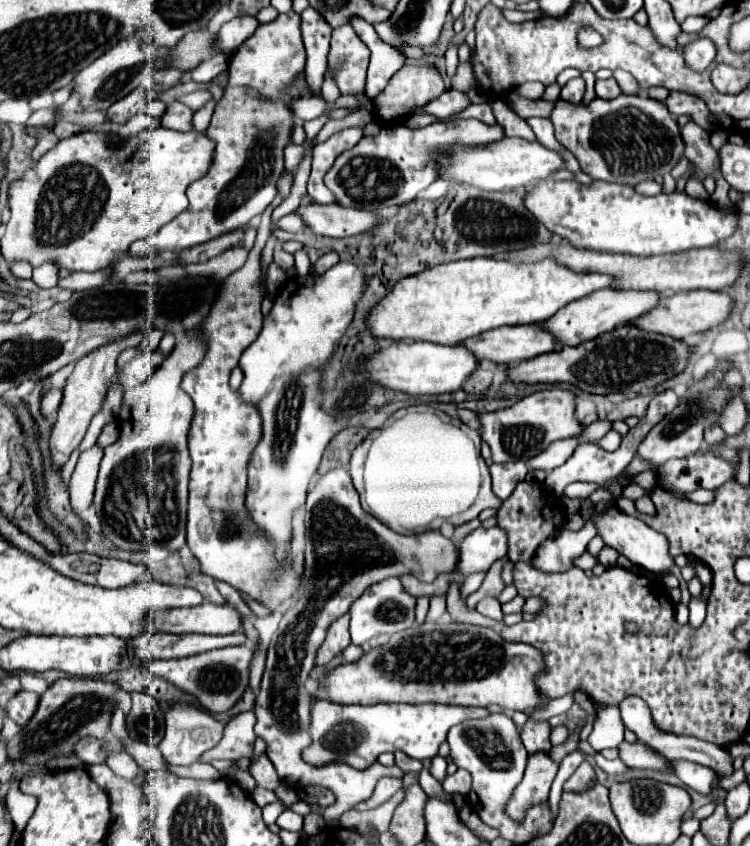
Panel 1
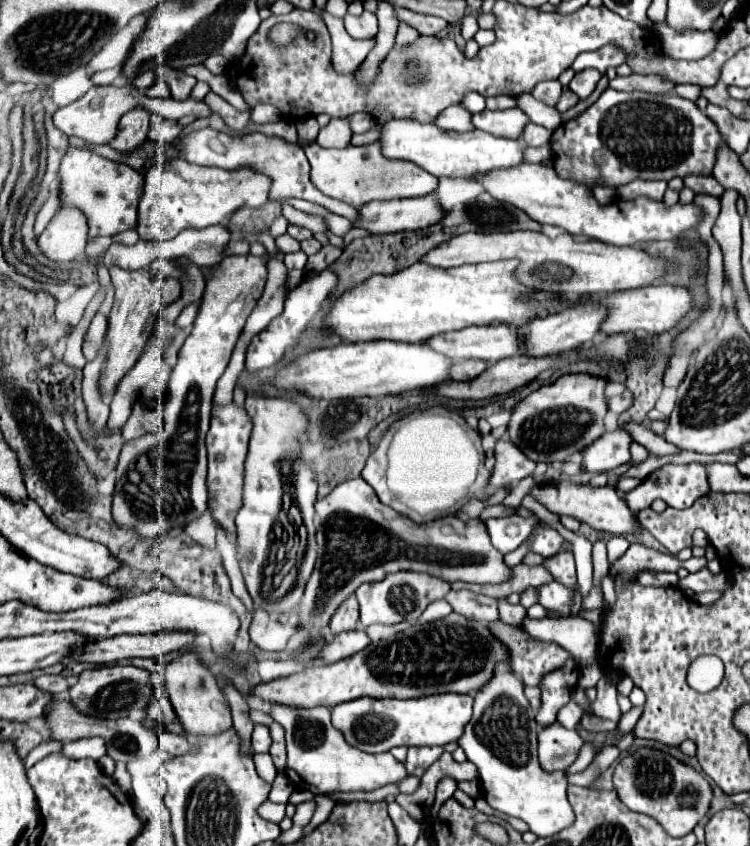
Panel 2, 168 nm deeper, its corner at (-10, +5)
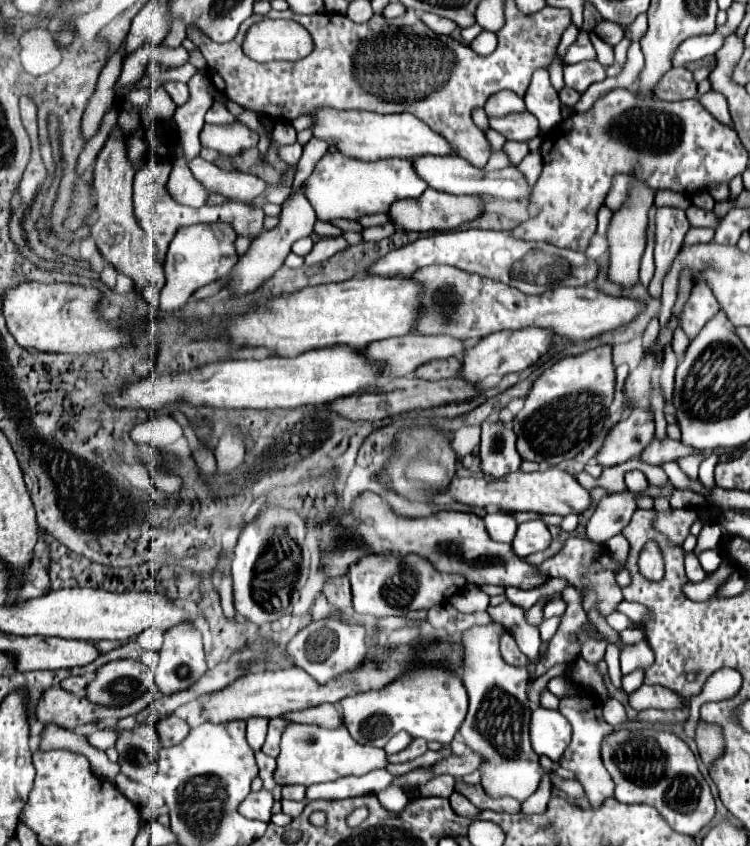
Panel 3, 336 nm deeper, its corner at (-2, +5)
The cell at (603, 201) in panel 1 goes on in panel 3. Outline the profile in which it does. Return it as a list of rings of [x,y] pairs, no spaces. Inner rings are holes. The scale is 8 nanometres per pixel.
[[[417,157],[417,161],[411,161],[417,175],[423,177],[423,181],[445,193],[453,195],[485,195],[485,197],[501,197],[501,199],[521,199],[531,195],[531,187],[527,185],[525,177],[517,171],[517,167],[505,167],[501,171],[485,173],[483,169],[473,167],[469,161],[461,157]]]

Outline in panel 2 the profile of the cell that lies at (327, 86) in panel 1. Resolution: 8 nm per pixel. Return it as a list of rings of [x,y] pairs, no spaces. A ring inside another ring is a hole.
[[[323,13],[323,21],[325,21],[325,25],[331,33],[331,41],[333,41],[333,55],[331,55],[333,69],[341,75],[355,73],[355,69],[361,65],[361,61],[373,49],[375,39],[357,41],[357,39],[349,37],[349,33],[343,27],[343,19],[335,19],[329,13]]]

